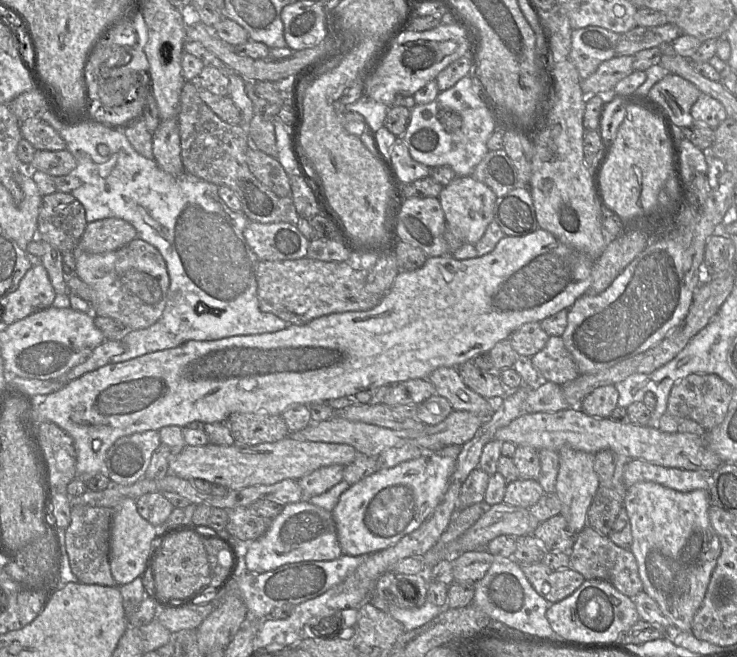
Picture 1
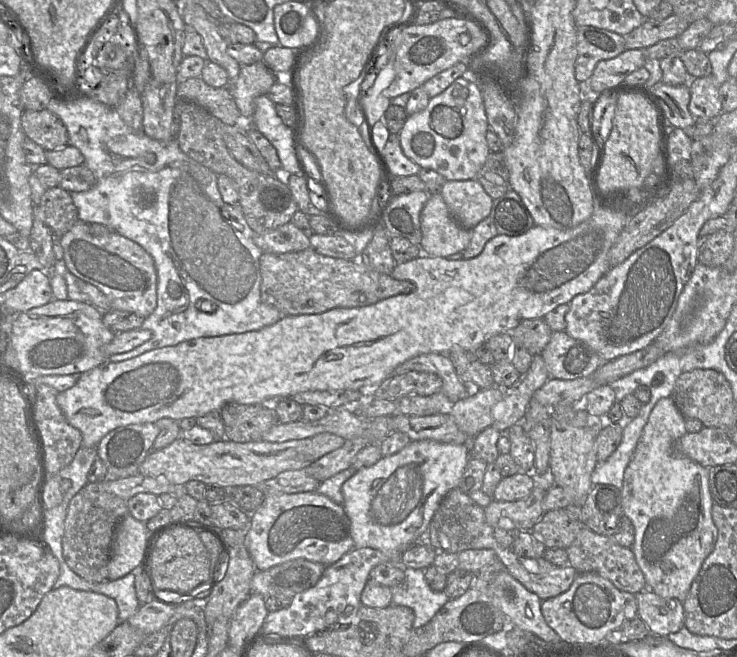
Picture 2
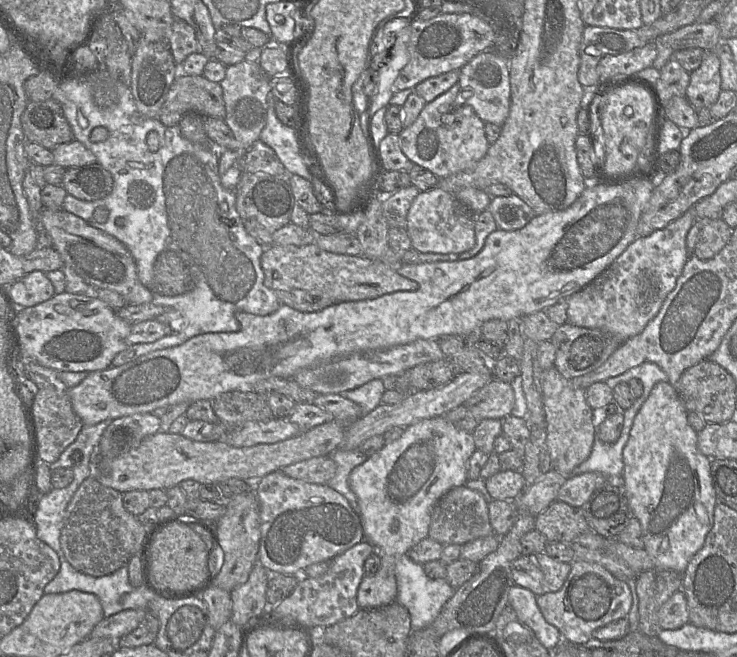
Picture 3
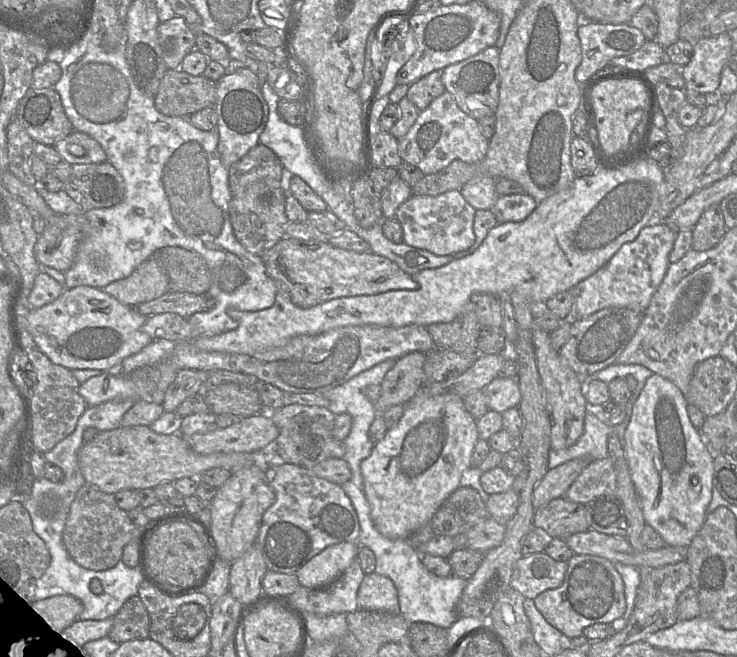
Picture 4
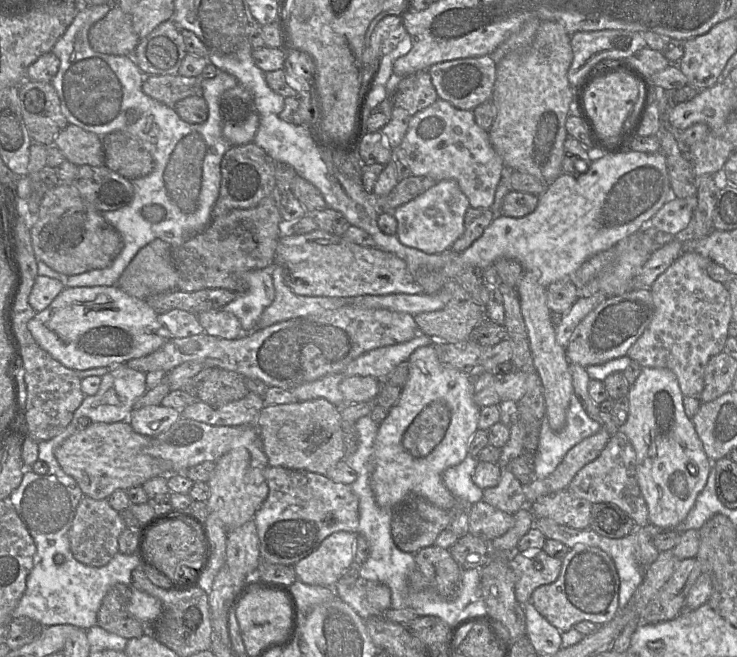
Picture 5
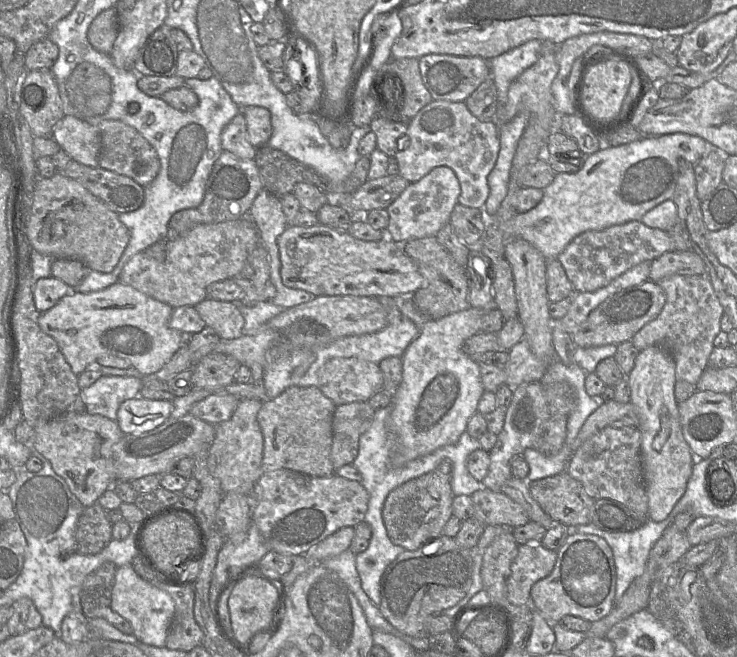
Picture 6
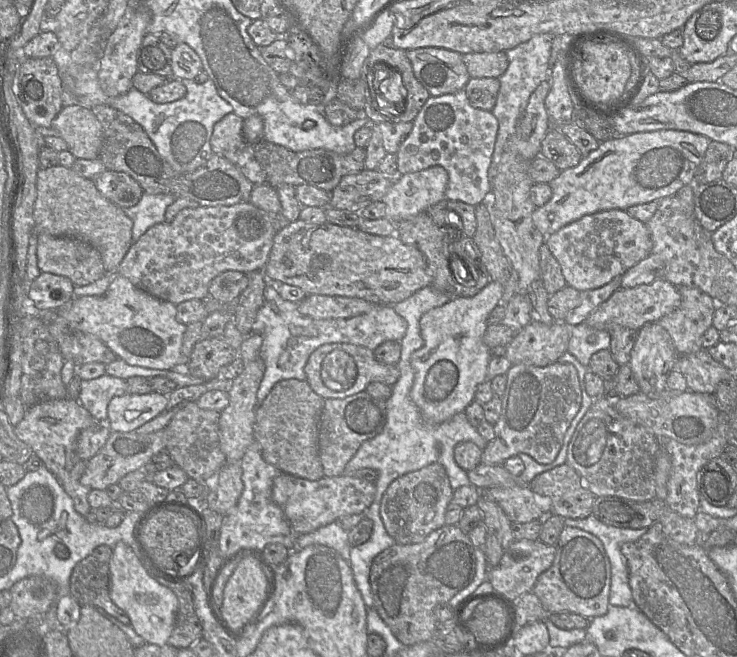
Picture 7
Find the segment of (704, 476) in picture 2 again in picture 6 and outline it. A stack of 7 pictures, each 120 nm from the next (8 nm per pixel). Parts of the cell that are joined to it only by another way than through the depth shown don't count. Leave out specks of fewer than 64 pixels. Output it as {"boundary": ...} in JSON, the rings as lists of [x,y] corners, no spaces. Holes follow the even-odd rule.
{"boundary":[[[650,346],[639,351],[631,372],[627,375],[631,389],[630,403],[639,418],[641,458],[644,485],[648,497],[648,518],[662,522],[684,495],[691,477],[694,454],[684,439],[678,402],[674,395],[675,362],[661,346]]]}

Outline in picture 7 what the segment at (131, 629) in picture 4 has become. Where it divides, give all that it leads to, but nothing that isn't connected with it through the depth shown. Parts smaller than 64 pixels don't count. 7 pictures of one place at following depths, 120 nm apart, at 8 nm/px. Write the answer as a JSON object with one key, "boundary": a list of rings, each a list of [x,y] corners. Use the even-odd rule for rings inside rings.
{"boundary":[[[100,545],[78,562],[70,576],[70,594],[81,606],[100,607],[121,623],[130,625],[128,615],[110,597],[111,557],[112,548]]]}

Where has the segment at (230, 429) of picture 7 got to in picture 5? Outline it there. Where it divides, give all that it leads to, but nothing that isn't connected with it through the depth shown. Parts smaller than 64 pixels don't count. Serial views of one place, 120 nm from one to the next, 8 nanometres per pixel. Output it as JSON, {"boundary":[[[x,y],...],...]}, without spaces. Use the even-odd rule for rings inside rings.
{"boundary":[[[258,431],[256,442],[231,450],[215,462],[214,472],[207,482],[210,494],[206,507],[208,513],[214,514],[227,531],[236,529],[251,520],[266,500],[268,485],[264,470],[268,466]]]}

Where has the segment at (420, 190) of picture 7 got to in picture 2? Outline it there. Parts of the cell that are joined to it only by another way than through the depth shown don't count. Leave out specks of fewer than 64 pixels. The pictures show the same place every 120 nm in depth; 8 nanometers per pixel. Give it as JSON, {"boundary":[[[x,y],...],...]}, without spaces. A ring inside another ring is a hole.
{"boundary":[[[432,192],[421,210],[420,248],[426,255],[448,257],[463,252],[470,244],[472,230],[462,227],[450,214],[440,192]]]}

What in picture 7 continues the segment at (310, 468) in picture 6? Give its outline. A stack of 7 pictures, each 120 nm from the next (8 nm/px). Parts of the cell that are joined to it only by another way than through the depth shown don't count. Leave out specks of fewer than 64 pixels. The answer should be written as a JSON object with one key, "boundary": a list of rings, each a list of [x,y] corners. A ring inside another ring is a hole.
{"boundary":[[[294,378],[277,382],[267,397],[256,409],[254,437],[257,441],[263,459],[286,473],[299,478],[315,481],[324,477],[323,467],[319,457],[319,423],[324,406],[324,399],[316,394],[309,383]]]}

